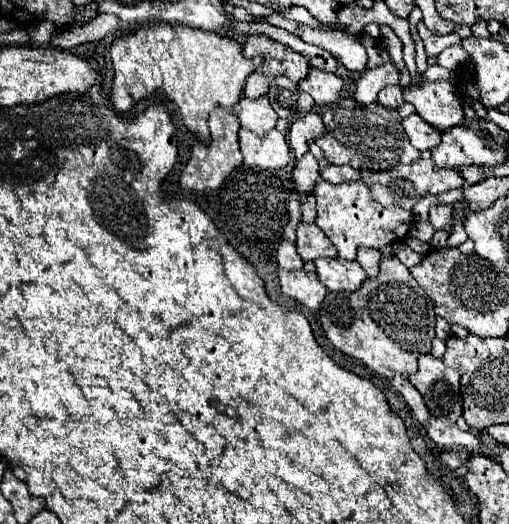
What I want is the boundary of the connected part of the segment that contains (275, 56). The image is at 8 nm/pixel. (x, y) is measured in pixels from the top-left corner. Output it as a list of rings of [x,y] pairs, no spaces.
[[[263,33],[247,37],[243,43],[243,55],[263,55],[263,63],[247,77],[243,87],[243,95],[249,99],[265,95],[269,81],[275,77],[287,77],[293,83],[299,83],[309,71],[309,57],[281,45],[279,41],[273,41]]]

